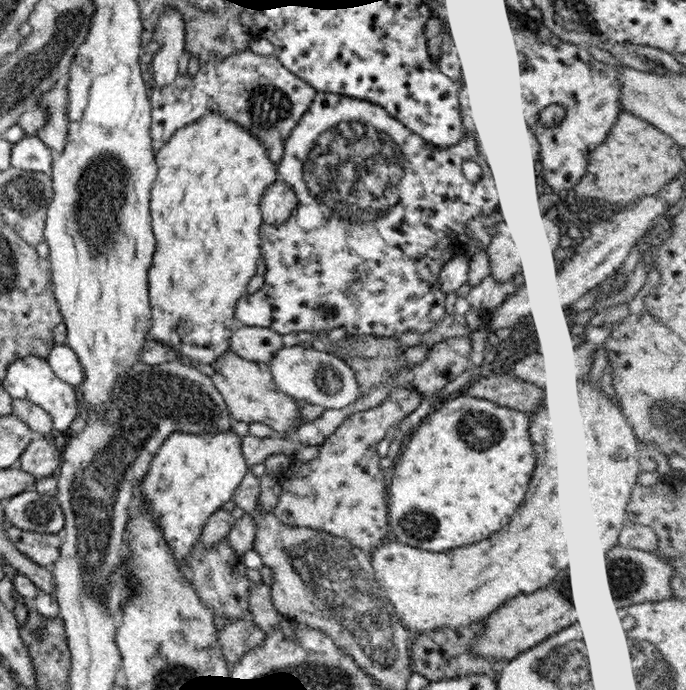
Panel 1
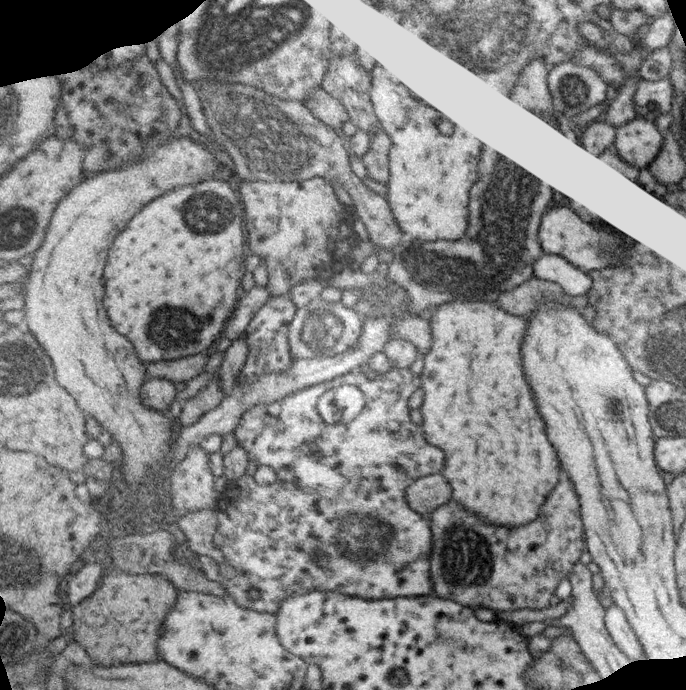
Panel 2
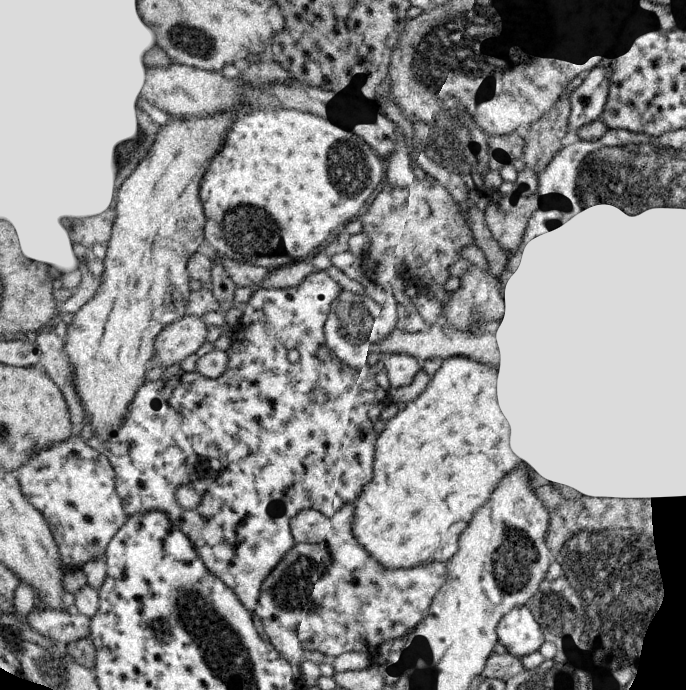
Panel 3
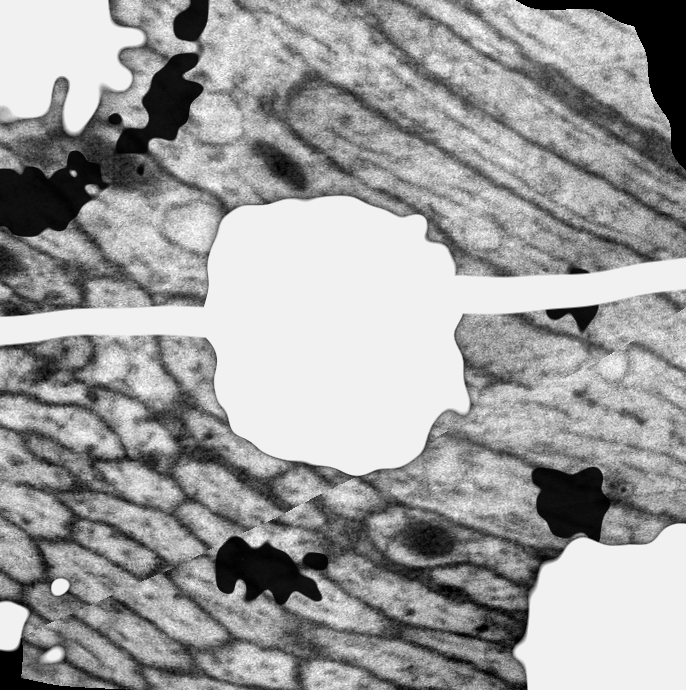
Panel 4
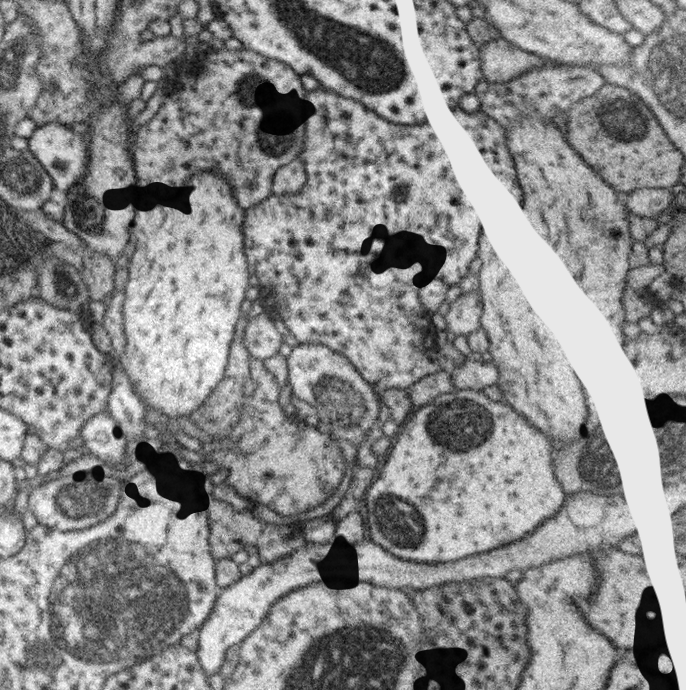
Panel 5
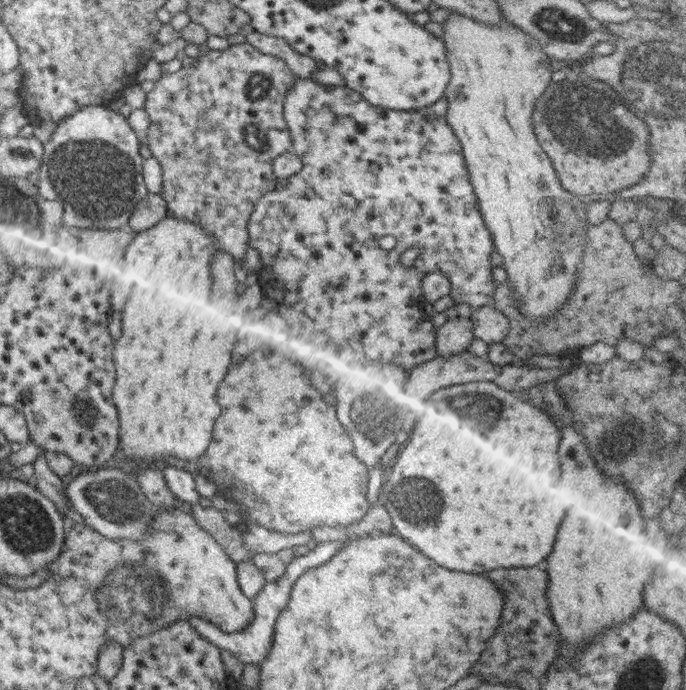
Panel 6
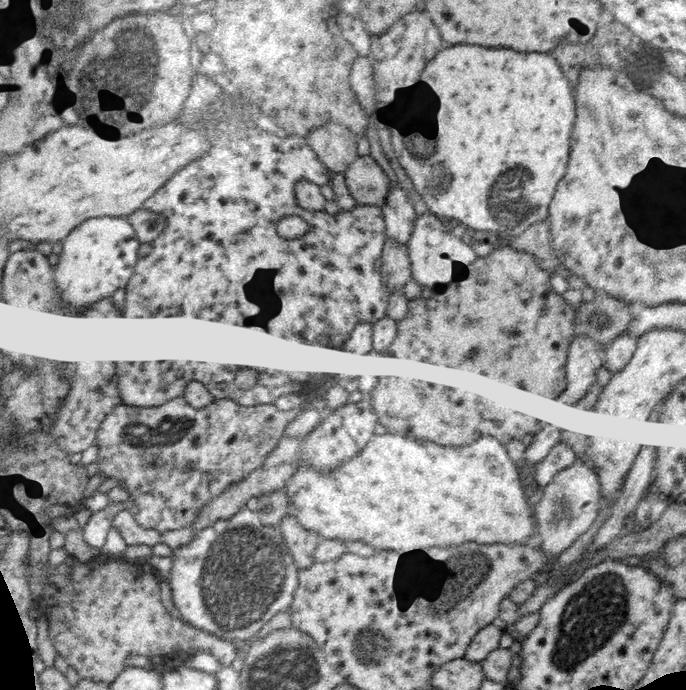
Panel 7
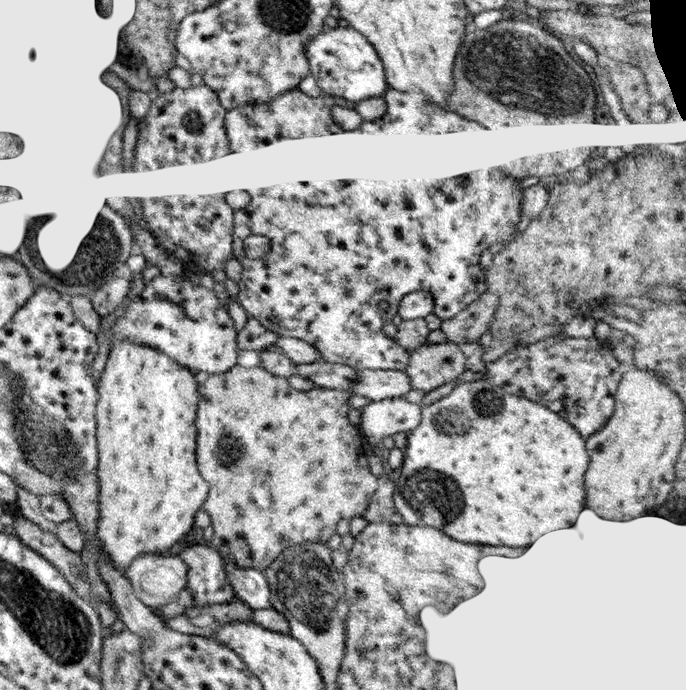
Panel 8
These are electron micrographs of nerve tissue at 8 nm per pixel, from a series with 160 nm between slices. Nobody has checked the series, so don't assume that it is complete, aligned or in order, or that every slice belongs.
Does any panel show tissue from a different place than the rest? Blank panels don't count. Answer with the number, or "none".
4

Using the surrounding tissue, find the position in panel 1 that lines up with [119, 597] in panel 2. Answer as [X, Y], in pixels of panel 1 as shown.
[632, 180]

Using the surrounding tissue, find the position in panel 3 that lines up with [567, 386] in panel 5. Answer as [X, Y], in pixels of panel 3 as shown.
[132, 223]

